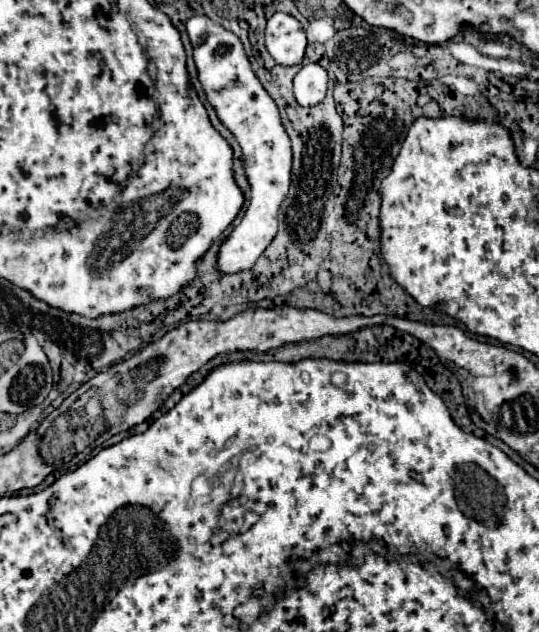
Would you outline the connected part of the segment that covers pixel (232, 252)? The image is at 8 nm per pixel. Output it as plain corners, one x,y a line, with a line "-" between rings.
192,16
186,30
194,48
198,80
202,82
210,104
216,108
222,124
236,136
244,152
244,168
252,186
252,200
242,222
232,230
218,252
218,268
226,274
248,270
276,236
278,210
290,188
292,144
284,130
280,112
272,96
254,74
244,46
236,34
212,22
206,16

